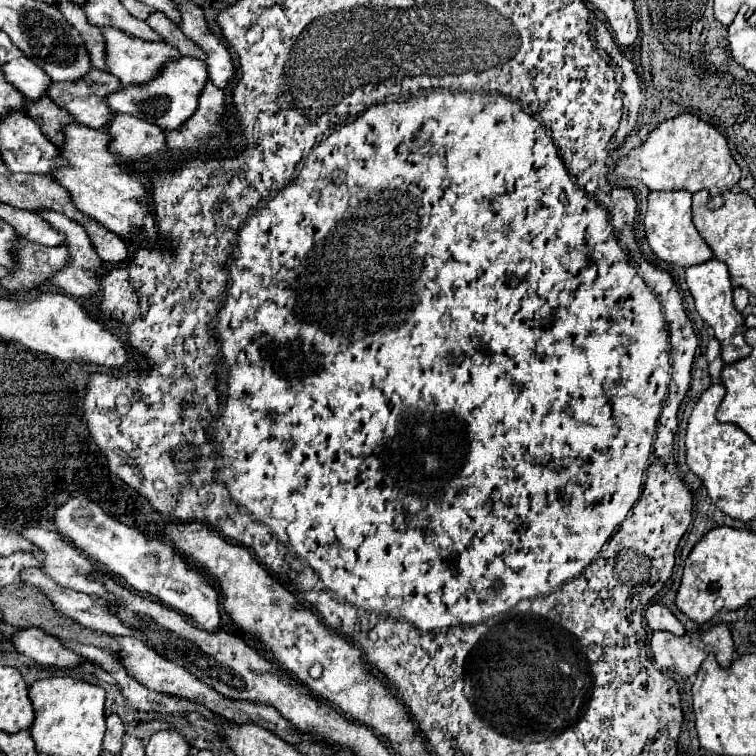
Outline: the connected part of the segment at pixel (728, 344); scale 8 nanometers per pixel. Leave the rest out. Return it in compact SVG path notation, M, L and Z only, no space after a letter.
M712 258L710 262L690 266L690 268L686 268L686 284L690 288L690 294L694 298L698 314L702 316L704 322L708 322L714 328L714 334L722 346L724 364L732 364L732 362L746 358L750 354L750 346L746 344L744 334L742 334L744 332L744 318L732 304L732 284L730 284L726 264Z

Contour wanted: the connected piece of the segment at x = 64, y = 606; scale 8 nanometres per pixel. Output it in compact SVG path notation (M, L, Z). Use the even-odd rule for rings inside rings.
M24 568L24 570L20 570L20 580L24 584L36 586L44 596L48 596L48 600L52 600L52 604L60 610L62 616L70 616L70 620L76 620L86 628L92 628L92 630L98 630L98 632L106 632L106 634L112 634L112 636L138 636L134 630L122 626L122 622L114 614L108 612L108 602L106 600L96 600L96 598L92 598L88 594L76 592L76 590L70 590L70 588L62 588L54 580L50 580L44 572L40 572L40 568Z

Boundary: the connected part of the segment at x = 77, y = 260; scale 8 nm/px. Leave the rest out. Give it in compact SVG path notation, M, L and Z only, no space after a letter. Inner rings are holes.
M38 210L38 216L42 216L42 220L52 224L54 228L58 228L58 232L66 234L66 244L64 246L70 252L70 264L66 268L62 268L60 272L54 272L54 278L50 278L50 282L56 284L66 294L74 294L74 296L92 296L92 294L98 294L98 290L100 290L100 286L98 286L98 272L100 272L100 266L102 266L102 260L94 252L94 248L90 246L90 238L84 232L84 228L80 224L76 224L74 220L68 220L66 216L58 214L58 212Z

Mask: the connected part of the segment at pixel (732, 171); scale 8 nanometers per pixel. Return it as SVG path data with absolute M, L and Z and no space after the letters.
M680 114L662 122L648 134L642 146L618 160L616 174L628 180L640 180L648 190L688 190L692 194L698 190L708 190L710 208L720 208L722 194L732 190L740 180L740 168L730 156L724 136L692 114Z

